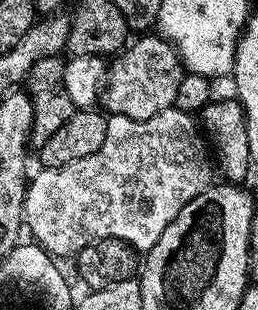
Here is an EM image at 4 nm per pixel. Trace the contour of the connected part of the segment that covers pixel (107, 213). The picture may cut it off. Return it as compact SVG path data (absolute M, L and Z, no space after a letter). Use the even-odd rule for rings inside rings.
M174 107L143 121L110 115L106 139L98 152L60 169L40 169L26 185L22 215L30 237L56 258L75 256L88 244L105 239L123 240L138 252L148 252L182 208L212 185L213 164L206 143L199 136L196 119Z

